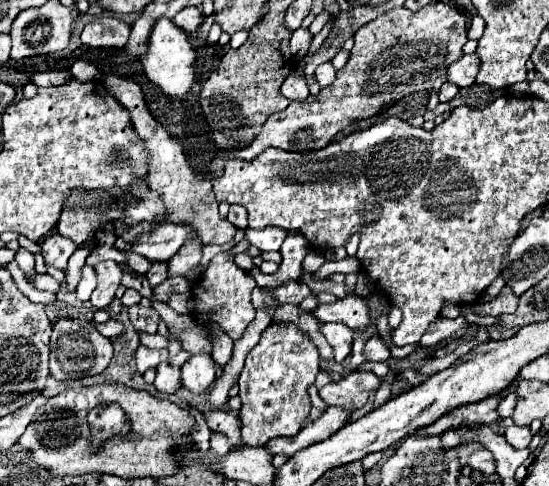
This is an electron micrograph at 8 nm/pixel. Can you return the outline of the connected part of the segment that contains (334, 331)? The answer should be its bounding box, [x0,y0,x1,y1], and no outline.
[319,323,353,363]

